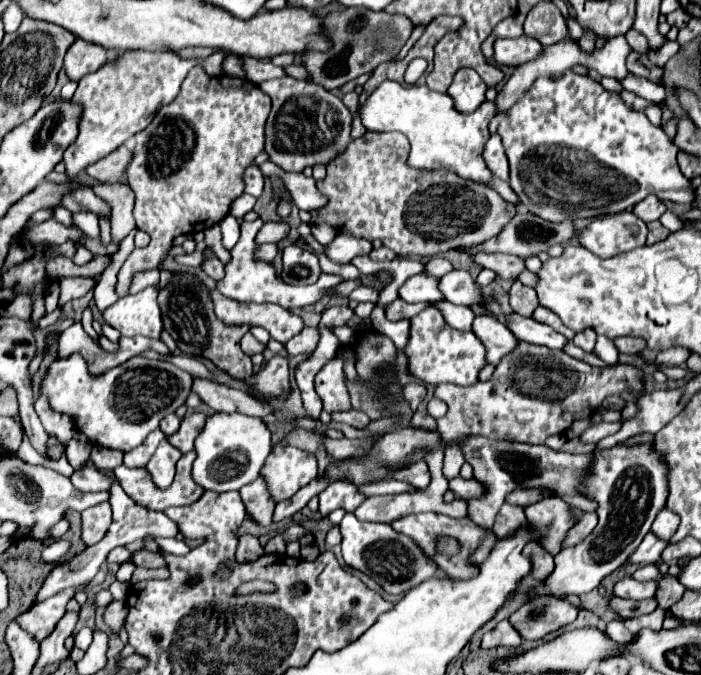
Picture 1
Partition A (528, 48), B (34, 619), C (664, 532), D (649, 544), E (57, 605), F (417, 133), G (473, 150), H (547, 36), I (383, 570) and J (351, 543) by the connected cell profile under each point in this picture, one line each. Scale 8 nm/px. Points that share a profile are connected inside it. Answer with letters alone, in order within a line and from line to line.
A
B E
C
D
F G
H
I J

